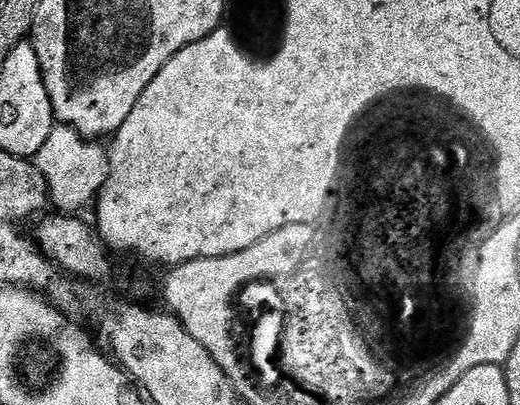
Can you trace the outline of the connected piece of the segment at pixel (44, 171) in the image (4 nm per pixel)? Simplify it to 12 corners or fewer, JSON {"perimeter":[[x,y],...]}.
{"perimeter":[[56,125],[33,165],[56,211],[92,205],[106,145]]}

